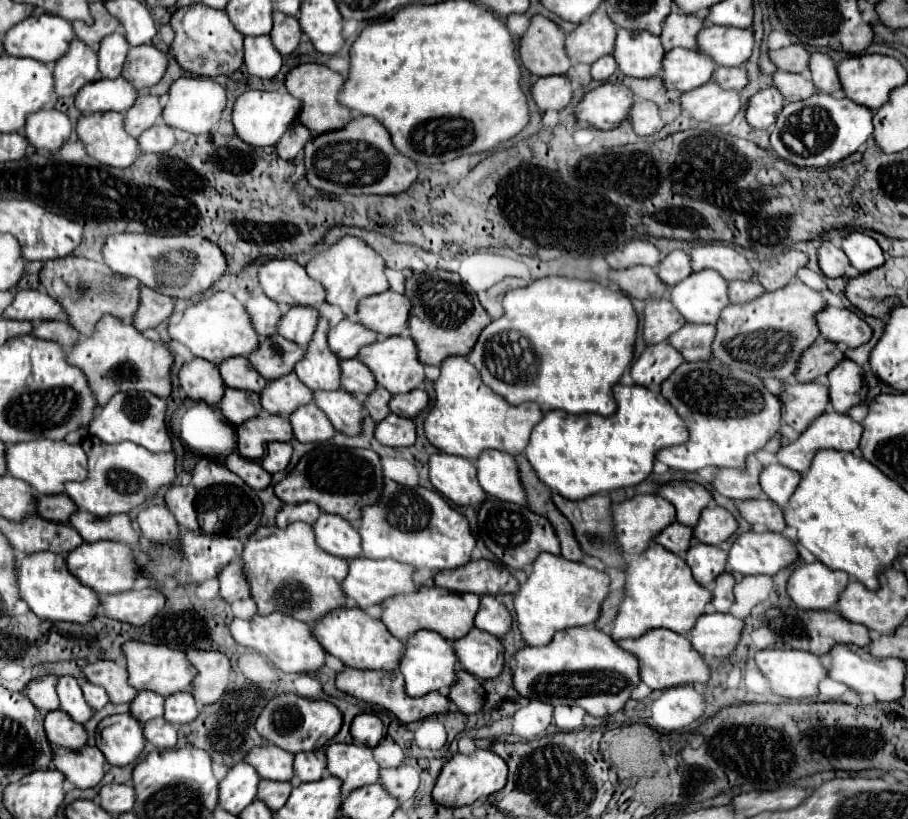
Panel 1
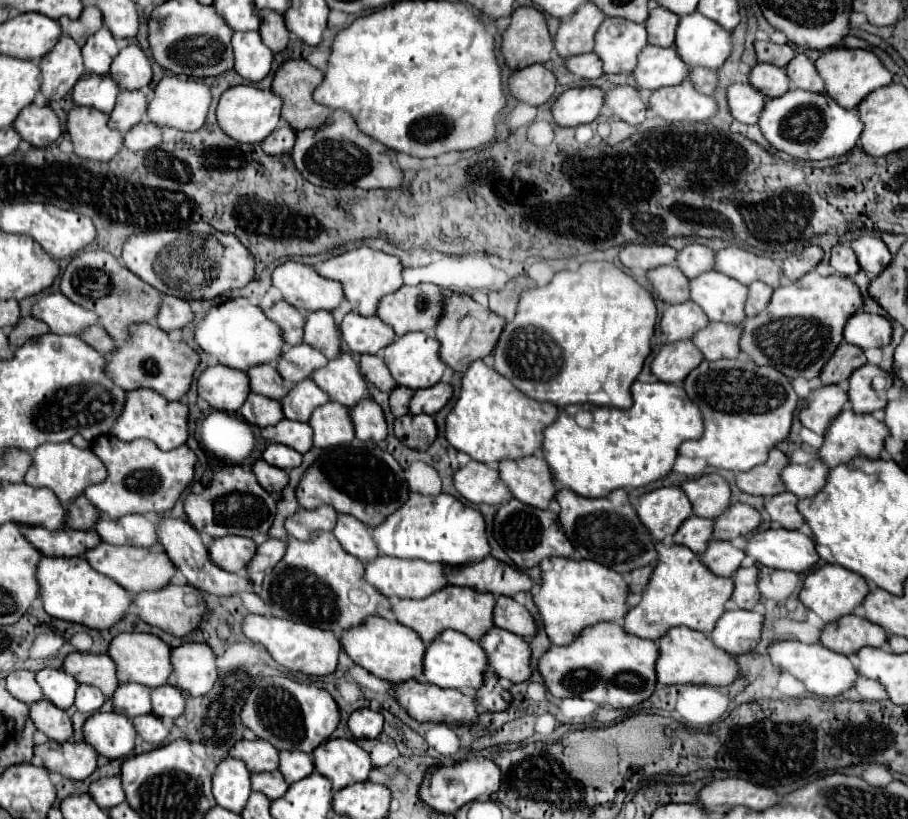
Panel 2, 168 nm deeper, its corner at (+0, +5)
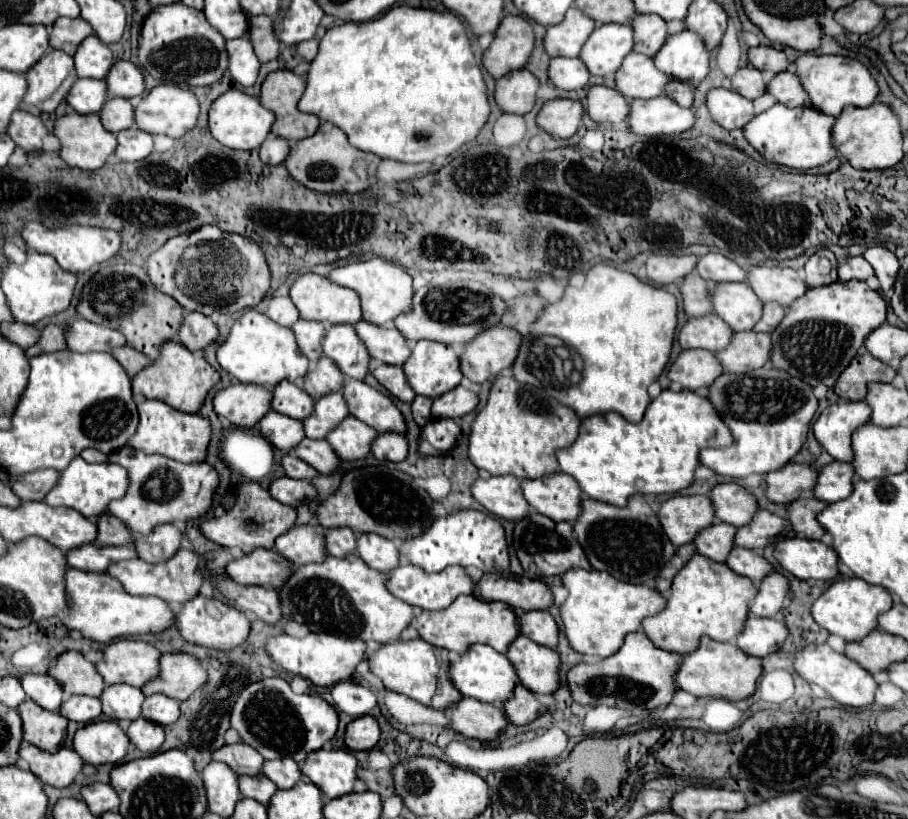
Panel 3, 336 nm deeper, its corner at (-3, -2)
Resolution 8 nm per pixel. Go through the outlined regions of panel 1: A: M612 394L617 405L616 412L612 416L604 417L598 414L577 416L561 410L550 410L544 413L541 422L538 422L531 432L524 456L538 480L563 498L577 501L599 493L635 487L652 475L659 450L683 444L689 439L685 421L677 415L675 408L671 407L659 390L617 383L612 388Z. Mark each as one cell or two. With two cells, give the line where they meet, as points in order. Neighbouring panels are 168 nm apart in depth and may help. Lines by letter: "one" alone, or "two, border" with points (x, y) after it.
A: one

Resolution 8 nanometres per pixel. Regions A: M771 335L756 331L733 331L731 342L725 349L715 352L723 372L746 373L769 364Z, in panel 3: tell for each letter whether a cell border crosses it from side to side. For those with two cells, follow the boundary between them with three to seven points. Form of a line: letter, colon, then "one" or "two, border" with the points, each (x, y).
A: one

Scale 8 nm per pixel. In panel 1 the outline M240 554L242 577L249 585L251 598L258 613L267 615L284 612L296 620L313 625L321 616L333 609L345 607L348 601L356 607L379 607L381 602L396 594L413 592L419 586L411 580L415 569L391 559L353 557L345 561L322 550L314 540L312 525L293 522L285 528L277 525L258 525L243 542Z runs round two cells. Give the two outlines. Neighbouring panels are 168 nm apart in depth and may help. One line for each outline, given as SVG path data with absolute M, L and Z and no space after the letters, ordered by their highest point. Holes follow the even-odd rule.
M298 521L279 528L263 522L243 543L239 557L242 561L242 577L249 585L259 614L284 612L296 620L313 625L321 616L348 604L339 587L347 573L347 561L328 554L318 546L312 525Z
M353 557L347 561L347 573L342 579L342 595L356 607L369 610L367 606L379 607L381 602L396 594L413 592L419 586L411 580L411 574L416 574L415 569L408 564L400 564L391 559L371 559Z

